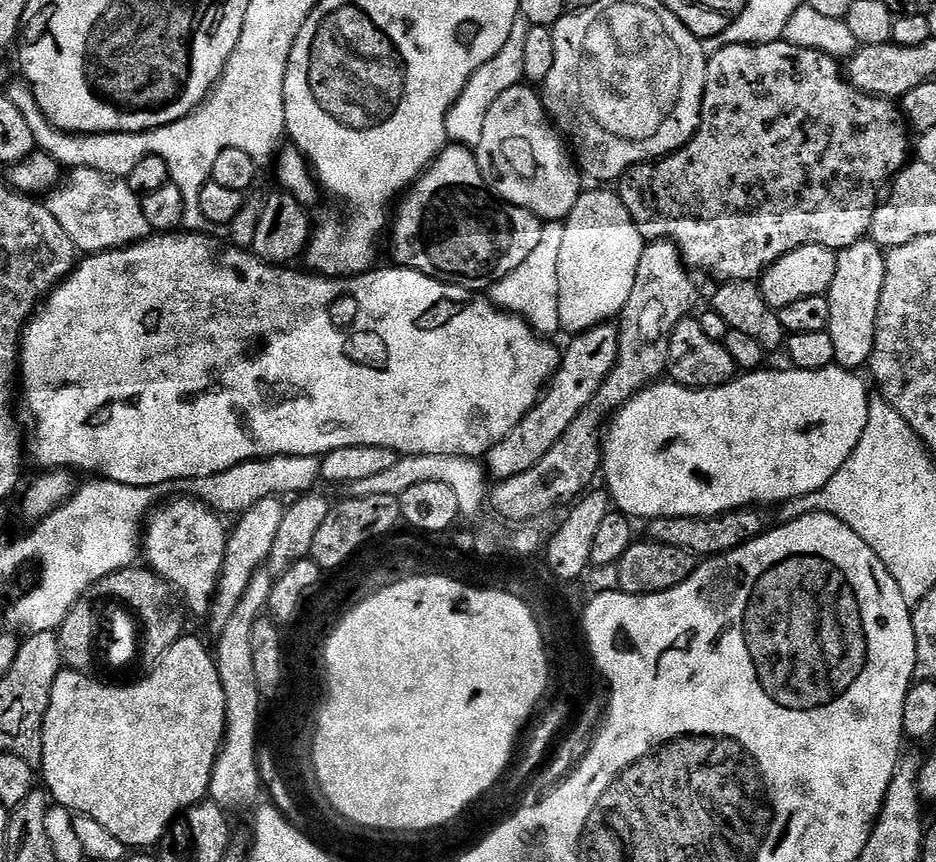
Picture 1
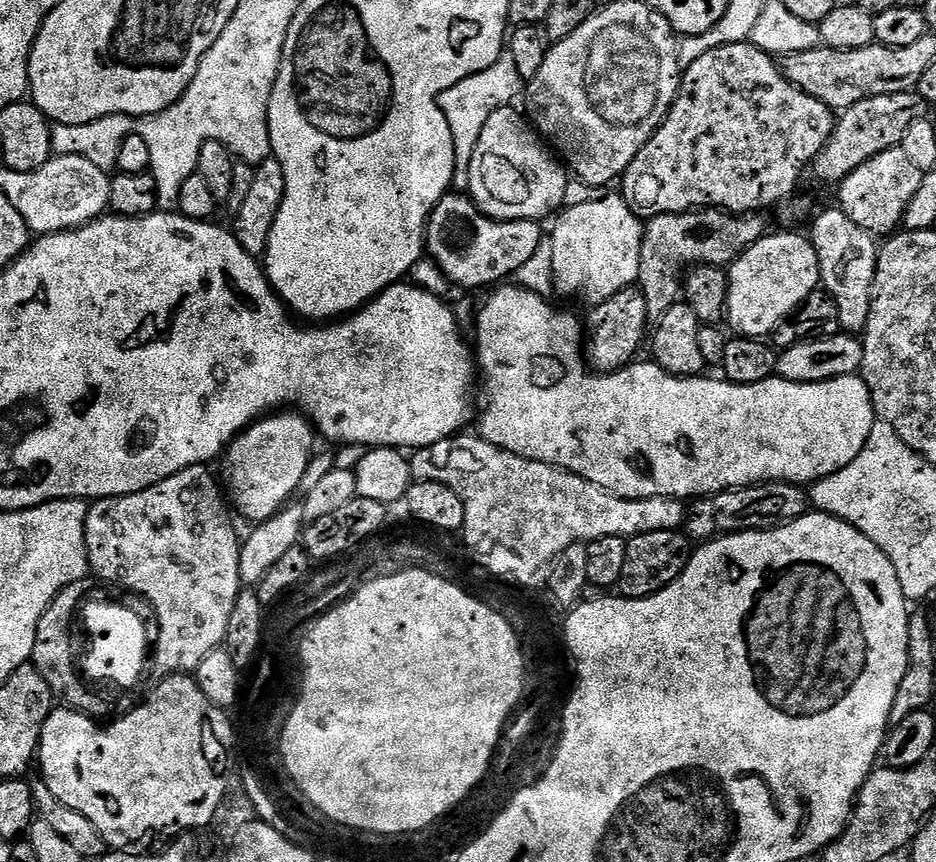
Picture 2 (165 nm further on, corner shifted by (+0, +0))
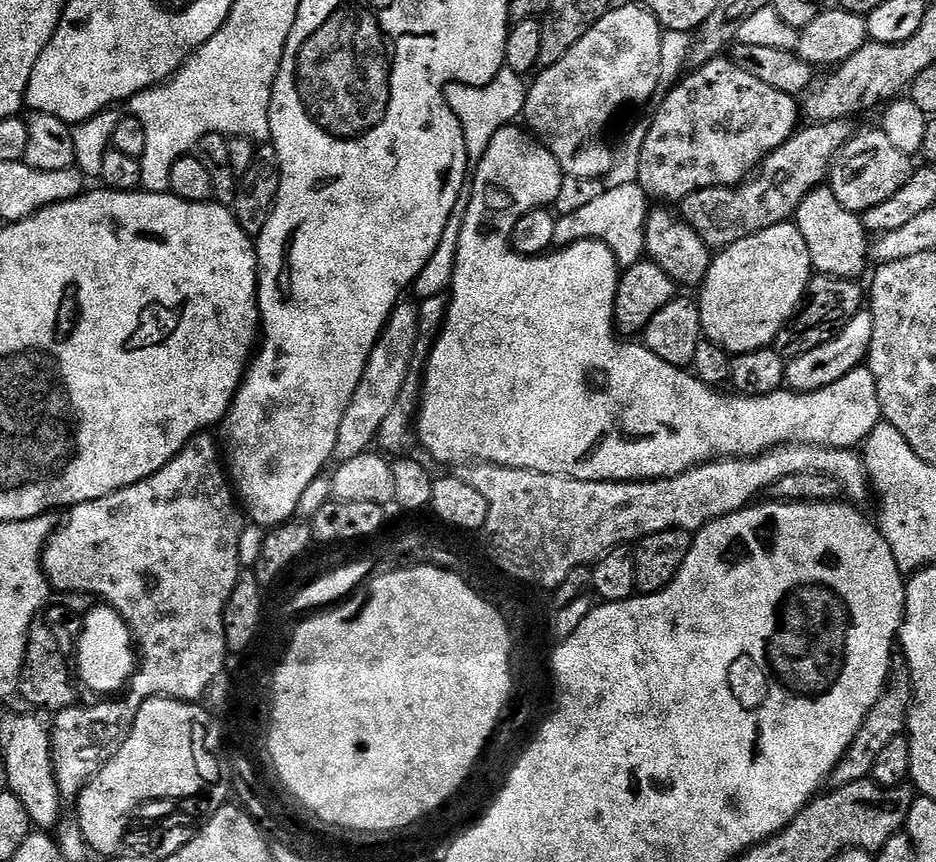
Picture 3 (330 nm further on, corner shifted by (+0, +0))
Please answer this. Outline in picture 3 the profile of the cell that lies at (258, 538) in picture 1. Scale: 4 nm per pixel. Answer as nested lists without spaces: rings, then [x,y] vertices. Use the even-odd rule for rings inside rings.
[[[407,302],[397,304],[388,323],[384,325],[374,350],[370,350],[362,382],[358,382],[358,390],[354,390],[354,398],[350,398],[346,414],[342,414],[342,426],[338,426],[338,442],[334,453],[337,461],[358,458],[358,454],[369,451],[377,443],[379,427],[389,417],[390,410],[405,385],[407,375],[410,374],[411,364],[417,359],[416,343],[419,340],[419,310]]]

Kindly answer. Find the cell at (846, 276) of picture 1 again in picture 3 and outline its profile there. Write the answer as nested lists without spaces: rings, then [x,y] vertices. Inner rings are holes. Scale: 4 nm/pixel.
[[[821,186],[806,194],[798,206],[794,223],[802,238],[806,238],[806,250],[810,250],[812,267],[819,275],[856,280],[870,264],[870,236],[864,230],[863,219],[846,210],[846,206],[834,198],[831,187]]]

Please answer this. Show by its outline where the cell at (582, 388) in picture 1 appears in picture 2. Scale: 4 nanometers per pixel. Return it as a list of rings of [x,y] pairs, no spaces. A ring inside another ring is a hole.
[[[633,286],[618,290],[618,294],[606,298],[606,302],[595,305],[591,311],[593,328],[590,328],[590,335],[586,340],[586,356],[591,367],[600,374],[627,368],[639,357],[636,355],[643,344],[645,347],[646,337],[650,332],[647,298],[639,287]]]

